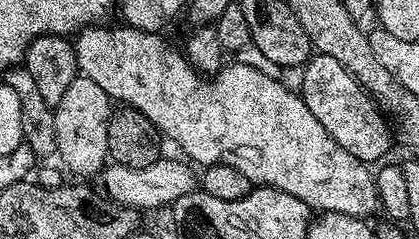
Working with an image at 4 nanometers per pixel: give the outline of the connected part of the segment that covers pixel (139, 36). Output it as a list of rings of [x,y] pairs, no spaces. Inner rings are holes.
[[[97,23],[75,34],[77,70],[94,79],[113,102],[123,103],[146,115],[157,134],[164,136],[165,133],[185,153],[181,154],[189,162],[200,167],[218,163],[238,167],[238,171],[257,186],[286,191],[286,195],[302,199],[312,211],[365,219],[372,219],[375,213],[381,212],[373,170],[333,139],[330,131],[310,115],[310,107],[306,107],[303,97],[293,88],[288,89],[275,76],[260,69],[239,63],[225,64],[211,79],[205,79],[187,56],[181,50],[179,53],[166,38],[160,37],[164,35],[159,32],[147,33],[131,27],[107,29],[106,26]]]

